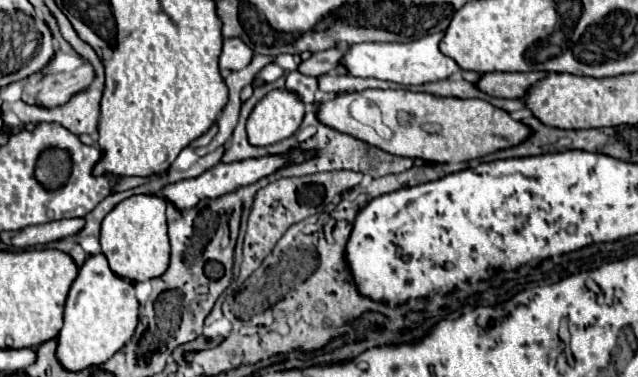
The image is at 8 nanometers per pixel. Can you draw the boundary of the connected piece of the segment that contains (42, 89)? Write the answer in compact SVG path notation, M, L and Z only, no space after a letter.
M84 63L70 73L46 73L40 81L30 81L22 91L22 101L38 107L60 107L94 81L94 67Z

